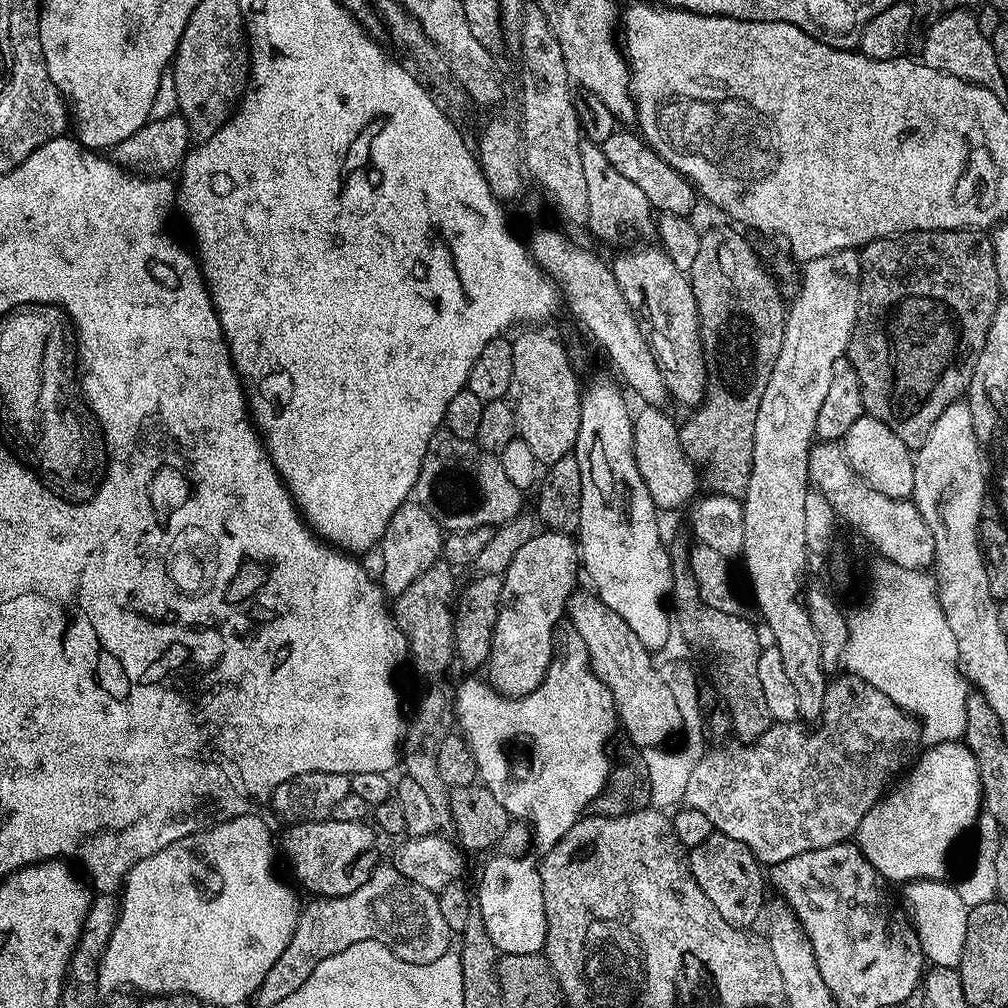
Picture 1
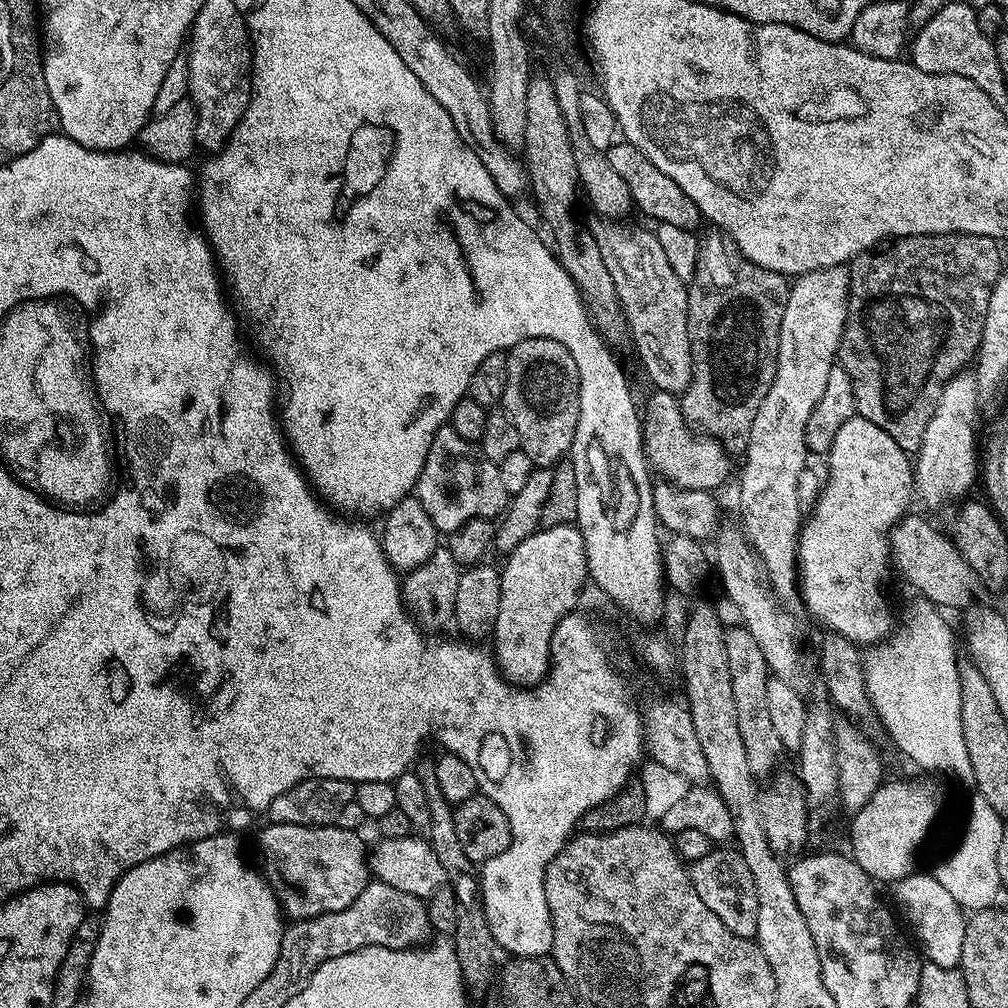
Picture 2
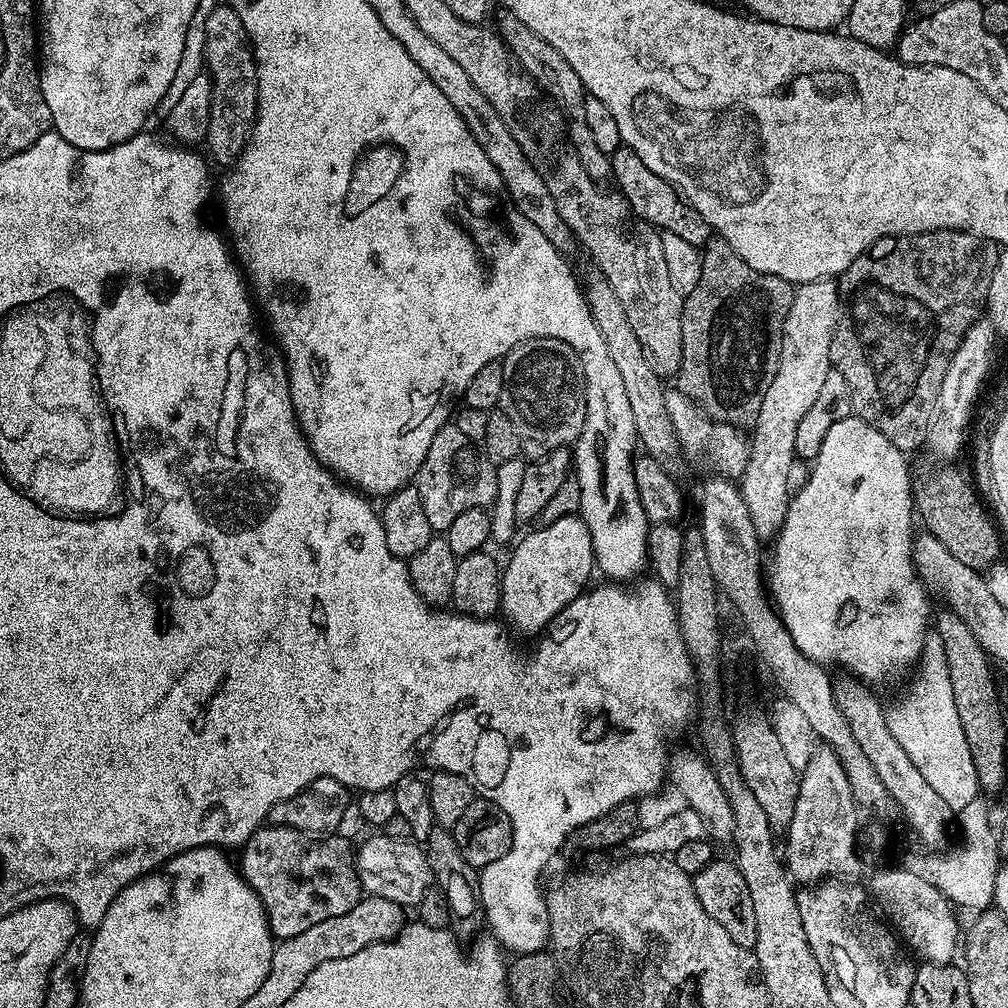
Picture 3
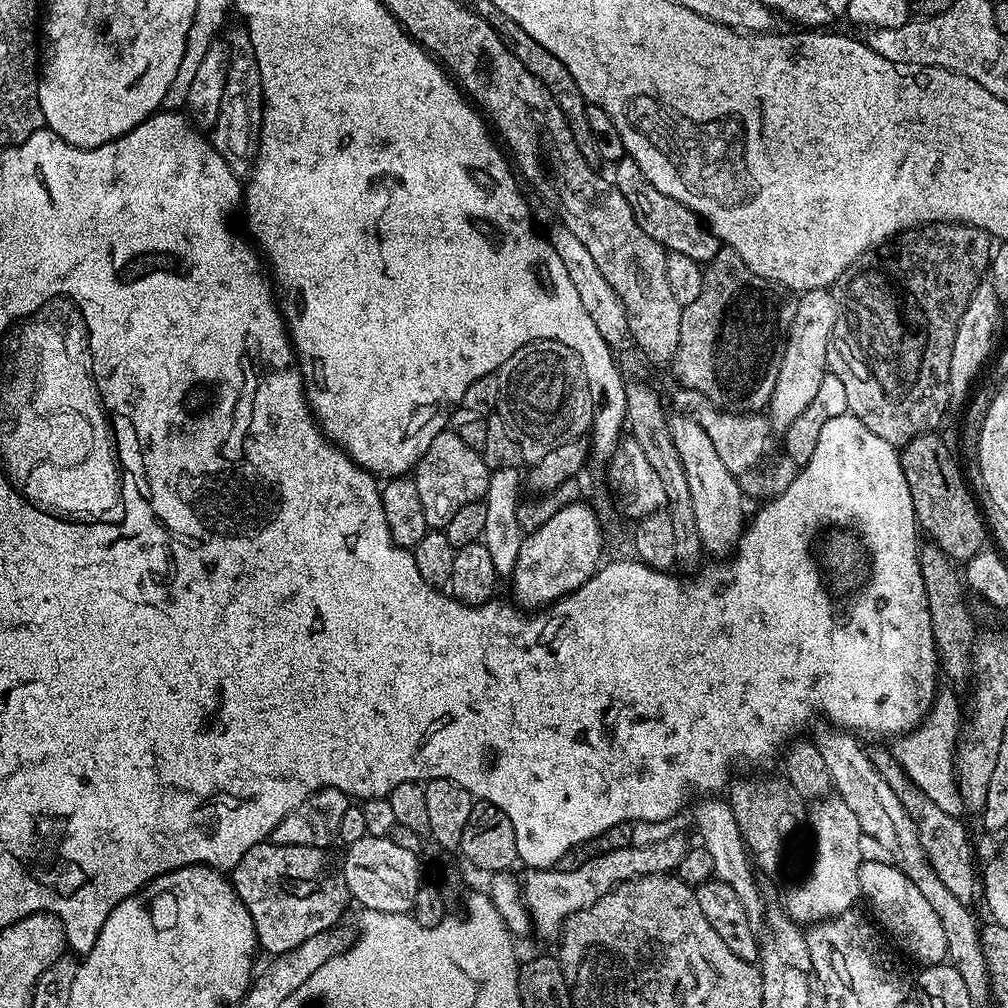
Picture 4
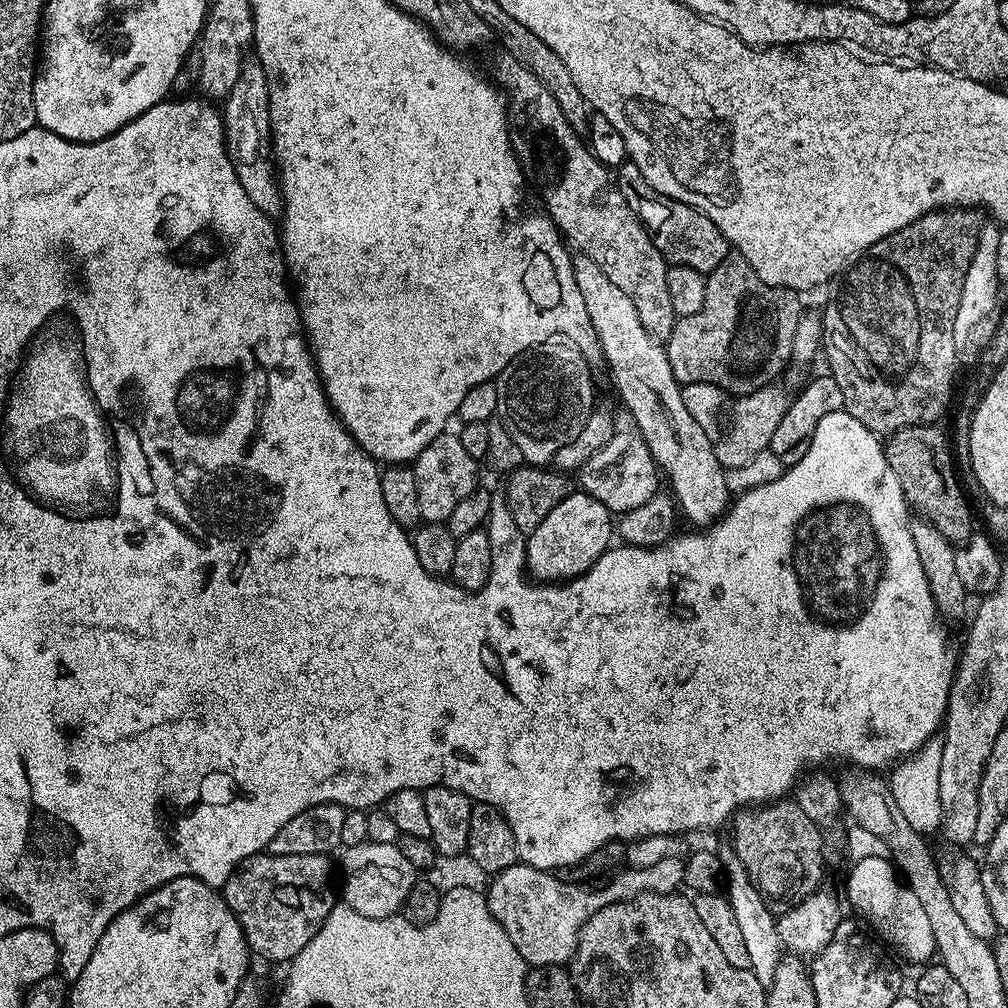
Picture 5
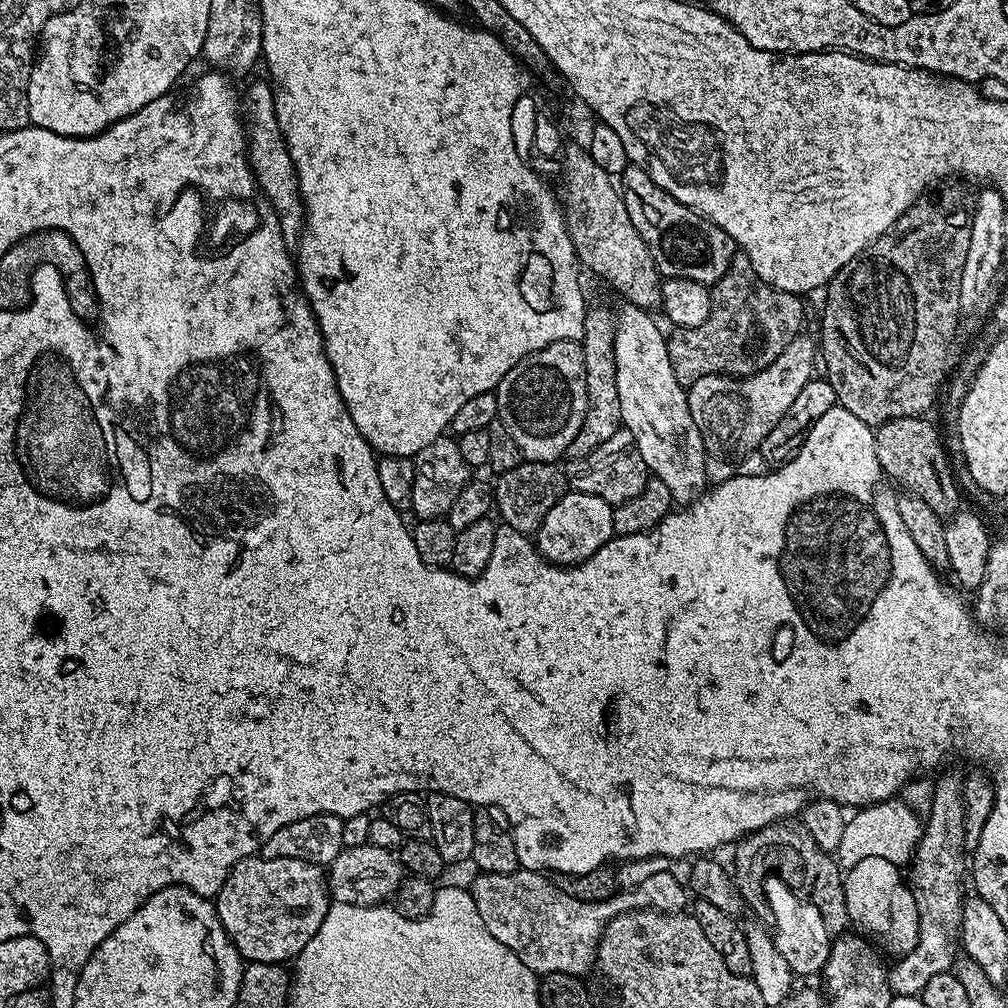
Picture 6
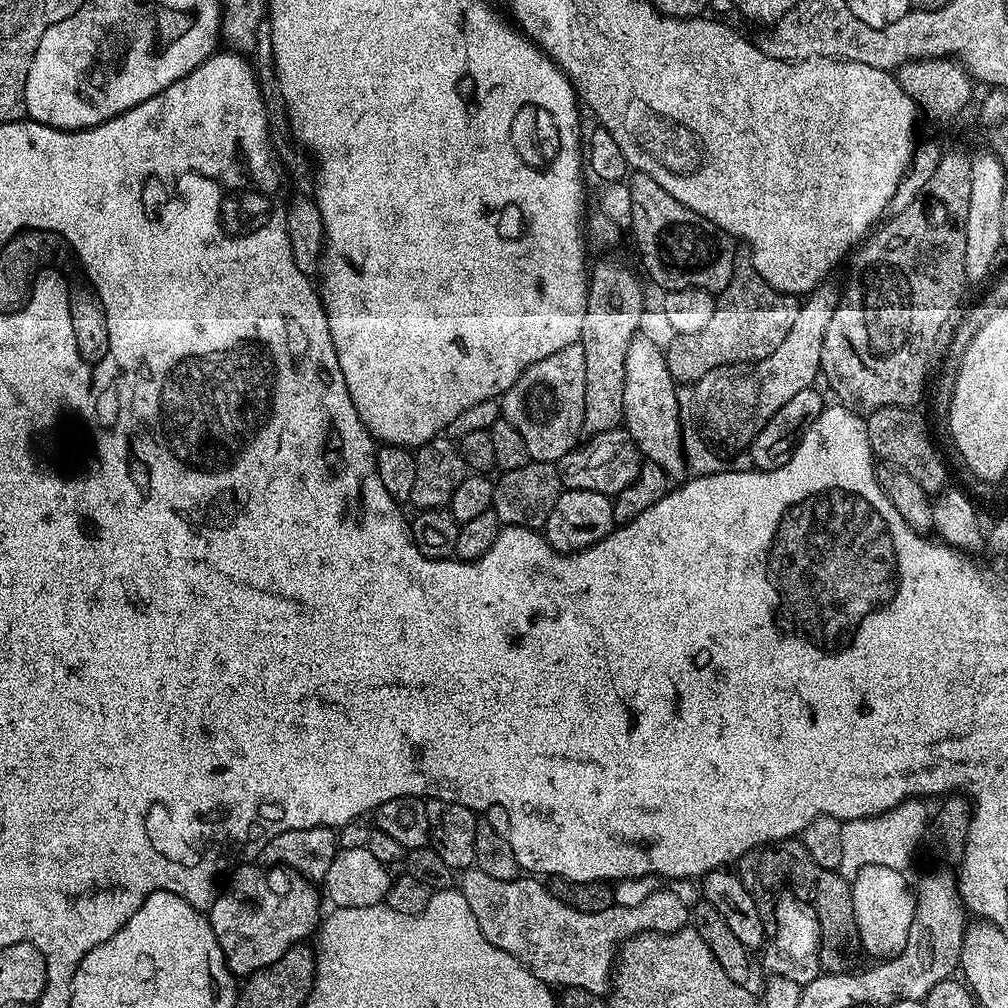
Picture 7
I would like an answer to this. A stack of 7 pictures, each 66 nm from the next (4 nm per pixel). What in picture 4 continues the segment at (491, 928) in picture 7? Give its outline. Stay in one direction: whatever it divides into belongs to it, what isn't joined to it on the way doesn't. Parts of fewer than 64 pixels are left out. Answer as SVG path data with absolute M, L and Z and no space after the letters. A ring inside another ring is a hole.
M668 836L649 848L636 848L629 846L602 852L599 856L593 856L584 864L578 865L574 870L560 871L559 867L533 868L525 871L524 892L522 891L522 903L527 915L532 916L532 924L536 932L545 941L552 942L560 935L560 929L564 927L565 920L573 916L578 910L598 902L607 892L612 891L618 884L624 884L638 876L649 876L655 872L671 873L675 869L679 859L686 851L686 843L680 836Z

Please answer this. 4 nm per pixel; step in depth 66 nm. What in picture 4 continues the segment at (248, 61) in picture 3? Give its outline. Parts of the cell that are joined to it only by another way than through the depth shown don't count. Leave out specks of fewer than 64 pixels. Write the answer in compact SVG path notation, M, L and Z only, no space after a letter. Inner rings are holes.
M237 26L230 29L226 43L231 52L228 77L216 125L210 129L210 139L228 165L237 173L244 174L249 171L250 161L260 143L260 127L264 121L262 78L258 74L258 58L254 58L254 46L247 28Z

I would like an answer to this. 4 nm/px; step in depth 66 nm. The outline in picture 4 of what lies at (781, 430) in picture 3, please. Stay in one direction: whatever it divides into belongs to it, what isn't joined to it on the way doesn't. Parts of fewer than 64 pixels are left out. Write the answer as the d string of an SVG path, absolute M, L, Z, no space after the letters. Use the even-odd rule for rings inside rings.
M819 288L803 293L795 301L795 306L796 313L788 331L788 338L784 341L778 382L774 382L774 390L766 409L771 427L777 430L788 428L790 422L794 422L794 418L798 418L798 414L802 414L802 410L806 410L806 406L814 398L824 373L828 371L828 343L836 321L836 303L829 289Z

